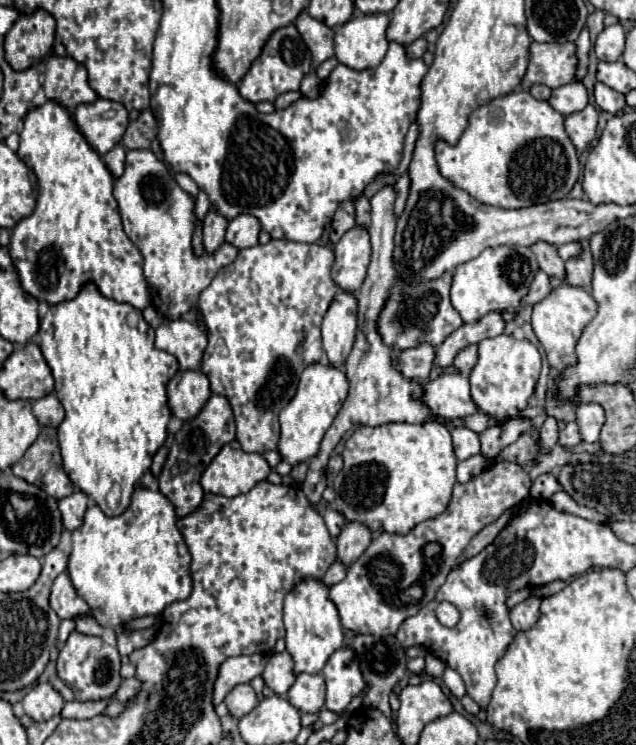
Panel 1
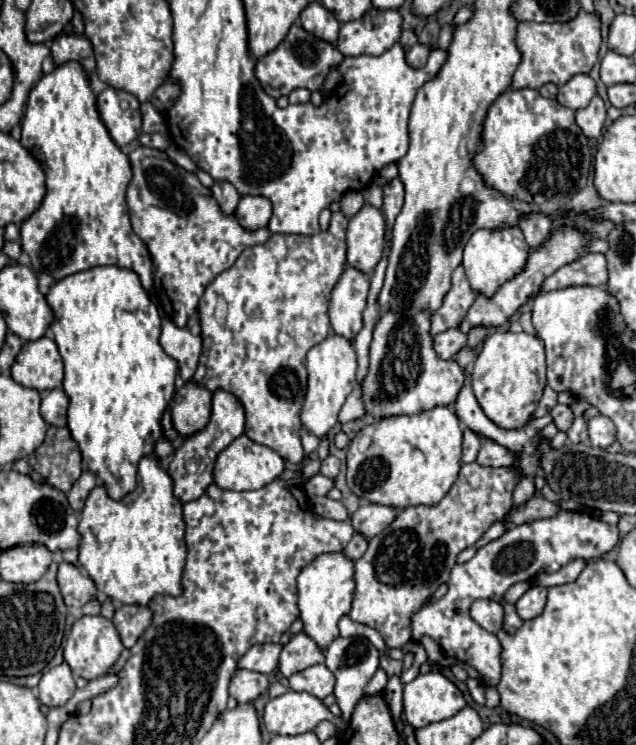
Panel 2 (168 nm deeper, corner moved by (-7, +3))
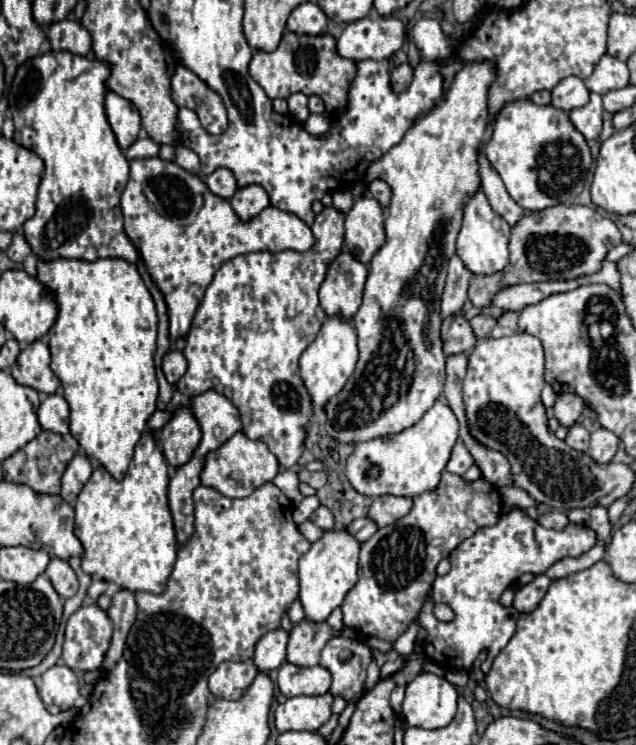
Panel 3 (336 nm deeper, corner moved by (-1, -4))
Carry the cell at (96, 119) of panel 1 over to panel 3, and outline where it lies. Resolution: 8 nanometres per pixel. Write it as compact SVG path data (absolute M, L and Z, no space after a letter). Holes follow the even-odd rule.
M108 92L106 94L106 114L108 114L108 122L122 150L126 150L134 140L138 140L140 112L130 100L118 96L116 92Z

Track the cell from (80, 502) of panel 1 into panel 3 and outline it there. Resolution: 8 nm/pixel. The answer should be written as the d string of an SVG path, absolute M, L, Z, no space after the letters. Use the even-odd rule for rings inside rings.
M74 454L74 458L70 460L70 464L68 464L66 470L64 470L60 496L62 496L70 506L74 506L80 490L84 488L84 484L88 482L90 476L92 476L90 458L84 456L84 454Z

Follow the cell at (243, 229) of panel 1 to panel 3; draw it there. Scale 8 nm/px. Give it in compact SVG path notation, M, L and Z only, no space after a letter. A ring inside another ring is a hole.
M250 184L244 188L238 188L234 192L234 196L230 198L230 204L234 208L234 212L242 218L242 220L250 220L254 218L258 212L262 212L266 206L270 206L268 202L268 194L262 186L258 184Z

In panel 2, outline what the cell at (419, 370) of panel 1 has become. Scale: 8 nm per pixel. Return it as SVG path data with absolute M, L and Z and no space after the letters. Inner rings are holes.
M448 329L434 337L434 351L440 359L452 359L466 345L466 335L460 329Z

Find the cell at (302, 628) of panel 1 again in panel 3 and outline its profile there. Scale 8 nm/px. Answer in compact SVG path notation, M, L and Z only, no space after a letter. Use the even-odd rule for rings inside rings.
M324 530L322 538L312 544L312 548L300 558L300 602L304 606L306 618L312 622L324 622L328 614L338 608L346 592L358 580L358 552L360 542L346 530Z

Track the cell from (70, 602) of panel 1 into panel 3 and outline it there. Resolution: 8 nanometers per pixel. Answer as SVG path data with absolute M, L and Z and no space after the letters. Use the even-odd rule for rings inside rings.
M50 558L48 568L44 570L44 574L48 576L48 580L52 582L52 586L56 588L56 592L60 594L62 600L70 598L76 594L78 590L78 578L74 574L74 570L70 568L70 564L62 558Z

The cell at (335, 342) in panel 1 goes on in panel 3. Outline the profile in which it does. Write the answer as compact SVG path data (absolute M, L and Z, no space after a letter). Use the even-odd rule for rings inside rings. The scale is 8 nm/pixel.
M340 252L328 266L320 286L320 306L328 316L352 318L362 304L362 288L368 276L368 266L356 260L350 252Z

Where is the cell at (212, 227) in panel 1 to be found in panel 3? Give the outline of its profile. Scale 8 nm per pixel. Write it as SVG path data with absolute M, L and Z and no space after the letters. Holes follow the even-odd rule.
M216 168L212 174L206 176L204 182L216 196L222 196L222 198L230 198L238 190L236 178L234 178L232 170L228 170L228 168Z

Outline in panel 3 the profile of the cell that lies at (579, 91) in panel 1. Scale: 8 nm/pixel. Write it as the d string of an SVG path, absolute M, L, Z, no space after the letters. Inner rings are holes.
M568 76L552 90L552 106L570 112L574 108L584 106L588 100L588 94L590 92L584 80L580 80L578 76Z

